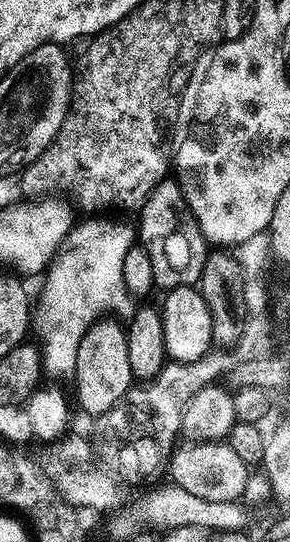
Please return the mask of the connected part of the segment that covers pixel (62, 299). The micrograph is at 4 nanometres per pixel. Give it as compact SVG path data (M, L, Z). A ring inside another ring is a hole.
M83 220L74 225L72 230L55 253L51 263L42 277L43 289L39 292L39 300L33 304L33 336L37 341L37 349L41 357L41 368L55 380L74 377L77 366L77 346L81 346L81 338L85 338L85 330L98 320L111 318L130 318L135 313L136 301L127 293L125 280L121 278L121 265L125 262L125 254L136 243L137 232L123 220Z

